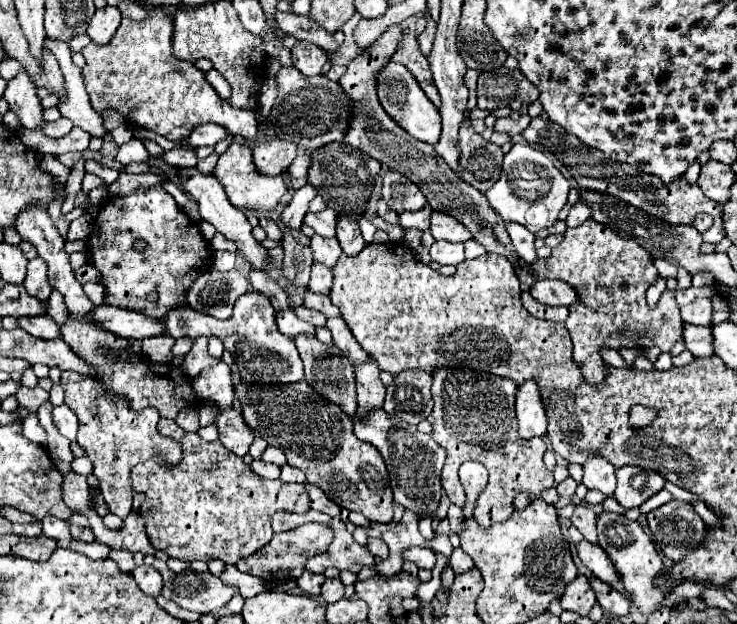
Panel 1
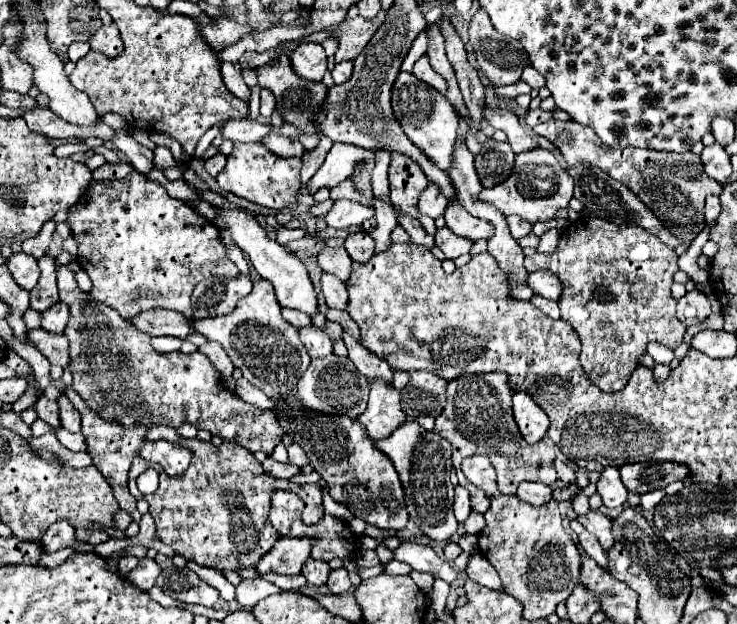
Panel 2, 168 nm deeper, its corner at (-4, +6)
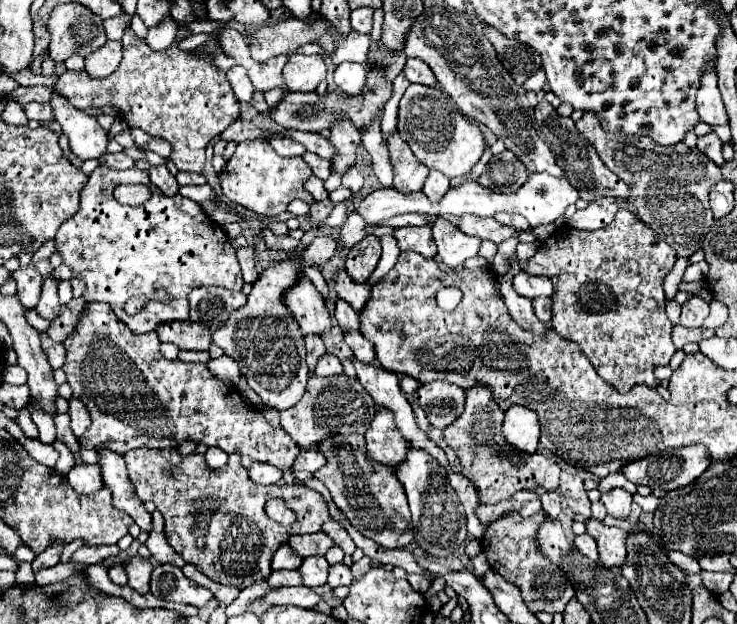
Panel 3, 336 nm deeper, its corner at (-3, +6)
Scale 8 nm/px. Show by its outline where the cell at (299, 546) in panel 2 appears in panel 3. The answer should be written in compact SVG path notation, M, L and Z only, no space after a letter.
M284 543L272 559L272 569L280 571L280 569L298 569L302 563L302 557L296 557L296 553L292 553L292 549Z

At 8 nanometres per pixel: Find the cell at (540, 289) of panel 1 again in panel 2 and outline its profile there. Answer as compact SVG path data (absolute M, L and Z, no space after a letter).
M537 271L537 273L529 273L529 287L533 289L535 295L541 295L545 299L553 299L559 301L563 285L559 281L559 277L555 273L549 271Z

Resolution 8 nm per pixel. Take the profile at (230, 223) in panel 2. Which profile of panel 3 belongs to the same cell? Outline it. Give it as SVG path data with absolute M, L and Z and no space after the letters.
M302 277L286 295L284 301L288 305L288 311L298 321L304 335L322 335L332 327L330 313L324 305L324 299L312 285L308 277Z

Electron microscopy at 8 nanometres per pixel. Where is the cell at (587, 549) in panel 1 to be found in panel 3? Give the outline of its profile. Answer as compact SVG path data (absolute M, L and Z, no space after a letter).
M584 533L584 535L576 535L574 545L576 545L576 549L578 549L582 555L586 555L586 557L588 557L588 559L592 559L592 561L598 561L596 541L594 541L588 533Z

